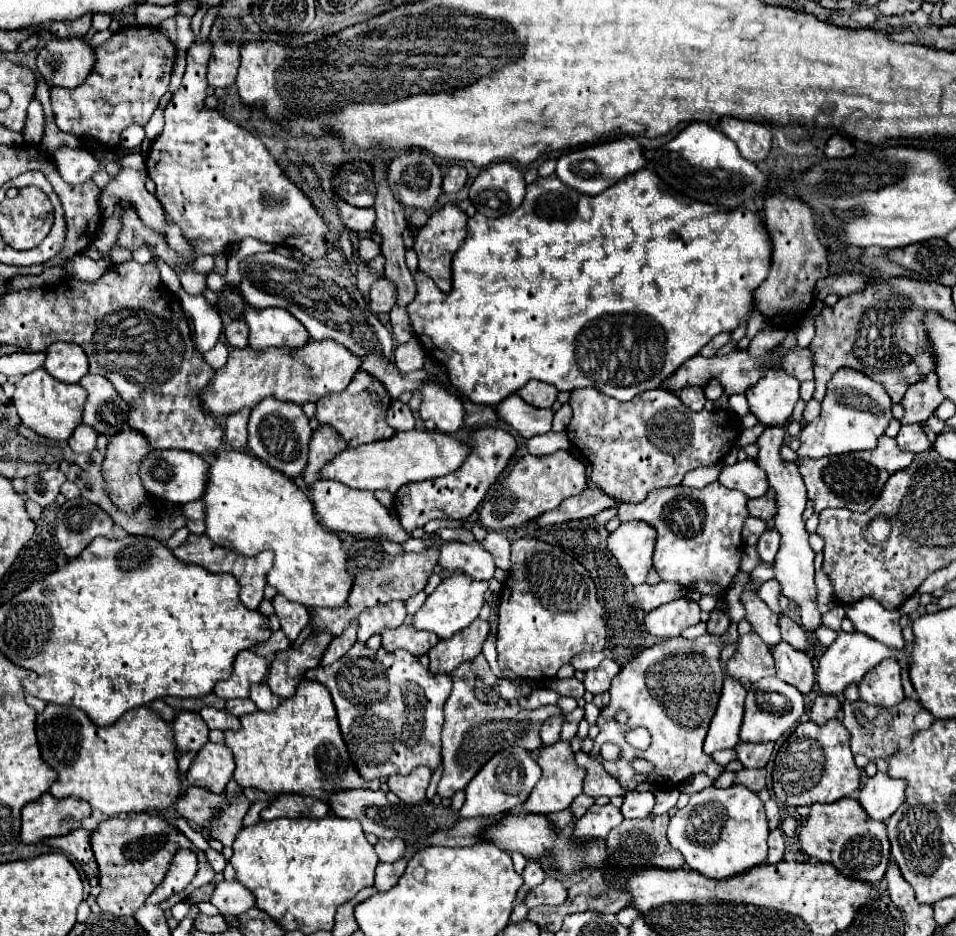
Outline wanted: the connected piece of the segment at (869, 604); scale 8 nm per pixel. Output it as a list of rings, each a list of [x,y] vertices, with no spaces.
[[[860,598],[852,604],[844,606],[846,618],[852,622],[852,626],[858,632],[864,632],[872,636],[874,640],[880,640],[882,644],[888,644],[890,648],[904,648],[902,628],[898,624],[900,612],[884,608],[876,598]]]

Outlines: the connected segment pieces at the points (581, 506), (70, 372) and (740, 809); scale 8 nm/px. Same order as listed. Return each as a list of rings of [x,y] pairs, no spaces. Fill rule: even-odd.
[[[586,488],[582,494],[564,500],[564,504],[560,504],[560,508],[540,516],[538,524],[550,526],[550,524],[560,524],[560,522],[568,522],[568,520],[580,520],[580,518],[596,516],[598,512],[602,512],[606,508],[616,508],[616,506],[618,506],[618,500],[608,496],[604,490]]]
[[[56,342],[46,350],[44,368],[56,380],[74,384],[88,372],[88,358],[84,350],[72,342]]]
[[[732,784],[730,788],[710,786],[692,794],[688,806],[678,810],[670,818],[668,826],[668,840],[682,852],[686,864],[692,870],[716,880],[736,876],[764,864],[768,856],[766,838],[768,822],[764,804],[742,784]]]

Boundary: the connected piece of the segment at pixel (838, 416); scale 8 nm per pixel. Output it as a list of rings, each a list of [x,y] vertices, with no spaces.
[[[840,368],[828,382],[828,390],[822,400],[822,414],[802,428],[800,448],[796,454],[802,458],[824,458],[832,454],[872,450],[876,448],[876,440],[884,434],[890,420],[892,400],[888,400],[884,388],[862,372]]]

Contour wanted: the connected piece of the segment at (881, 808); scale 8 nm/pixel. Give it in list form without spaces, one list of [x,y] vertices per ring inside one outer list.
[[[876,772],[860,788],[858,802],[874,820],[886,820],[904,802],[904,780],[890,778],[884,772]]]

